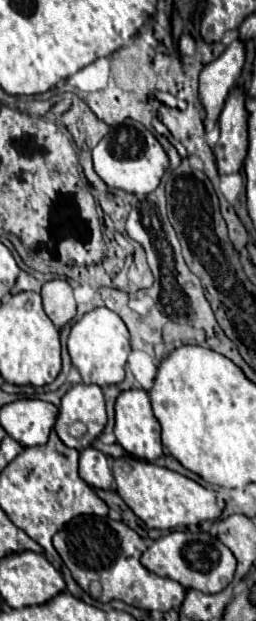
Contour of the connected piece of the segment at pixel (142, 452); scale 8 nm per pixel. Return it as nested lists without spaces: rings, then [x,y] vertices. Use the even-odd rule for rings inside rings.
[[[131,389],[123,391],[117,401],[115,401],[115,437],[117,443],[133,457],[137,459],[147,459],[155,461],[157,457],[163,455],[163,445],[161,445],[161,427],[151,411],[151,401],[147,391],[143,389]]]

